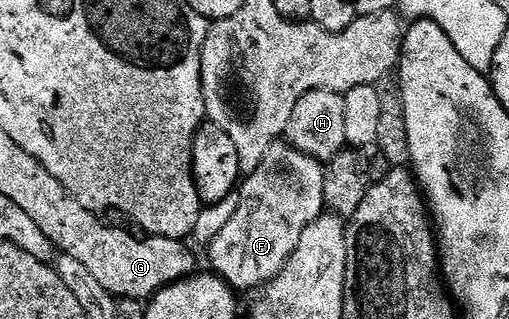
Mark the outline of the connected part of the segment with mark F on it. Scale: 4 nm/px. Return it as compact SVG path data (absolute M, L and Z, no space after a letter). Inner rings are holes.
M288 142L272 144L263 162L259 162L259 170L244 177L239 188L241 205L209 244L210 269L234 290L256 290L274 280L295 246L299 246L303 230L326 211L324 185L322 161L303 154Z

